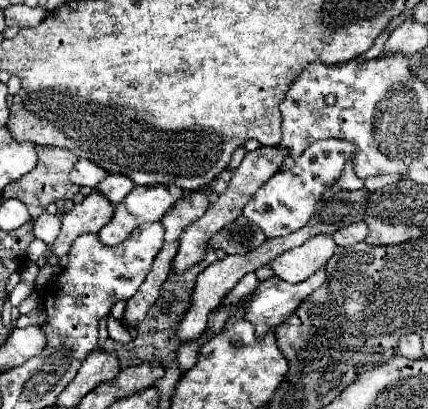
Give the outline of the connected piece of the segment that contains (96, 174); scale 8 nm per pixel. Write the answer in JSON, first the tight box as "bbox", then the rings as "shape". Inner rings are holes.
{"bbox":[71,160,107,188],"shape":[[[79,160],[71,172],[71,178],[75,180],[75,184],[79,186],[89,186],[95,188],[99,182],[103,182],[107,178],[107,170],[103,170],[101,166],[93,164],[91,160]]]}

